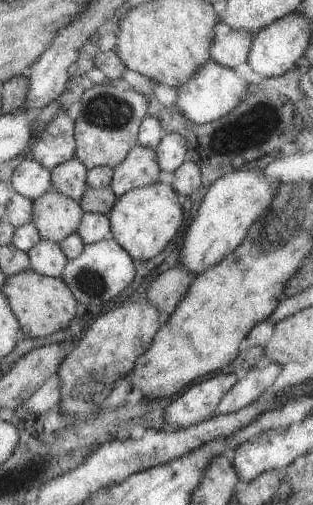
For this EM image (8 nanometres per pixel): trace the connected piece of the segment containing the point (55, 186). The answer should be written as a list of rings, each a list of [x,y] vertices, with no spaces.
[[[72,157],[49,171],[50,189],[32,201],[30,221],[42,239],[57,243],[70,233],[75,232],[78,221],[84,213],[80,208],[78,199],[86,192],[85,174],[87,168],[76,157]]]

